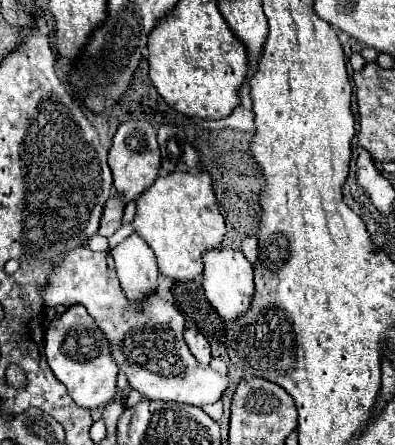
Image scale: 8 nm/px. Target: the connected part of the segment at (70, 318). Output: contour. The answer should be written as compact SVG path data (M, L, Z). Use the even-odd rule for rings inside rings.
M72 305L66 309L66 313L56 315L48 321L44 345L52 373L60 383L66 385L68 395L74 399L76 405L94 409L114 399L118 367L110 359L106 337L94 325L94 321L90 319L82 305Z

